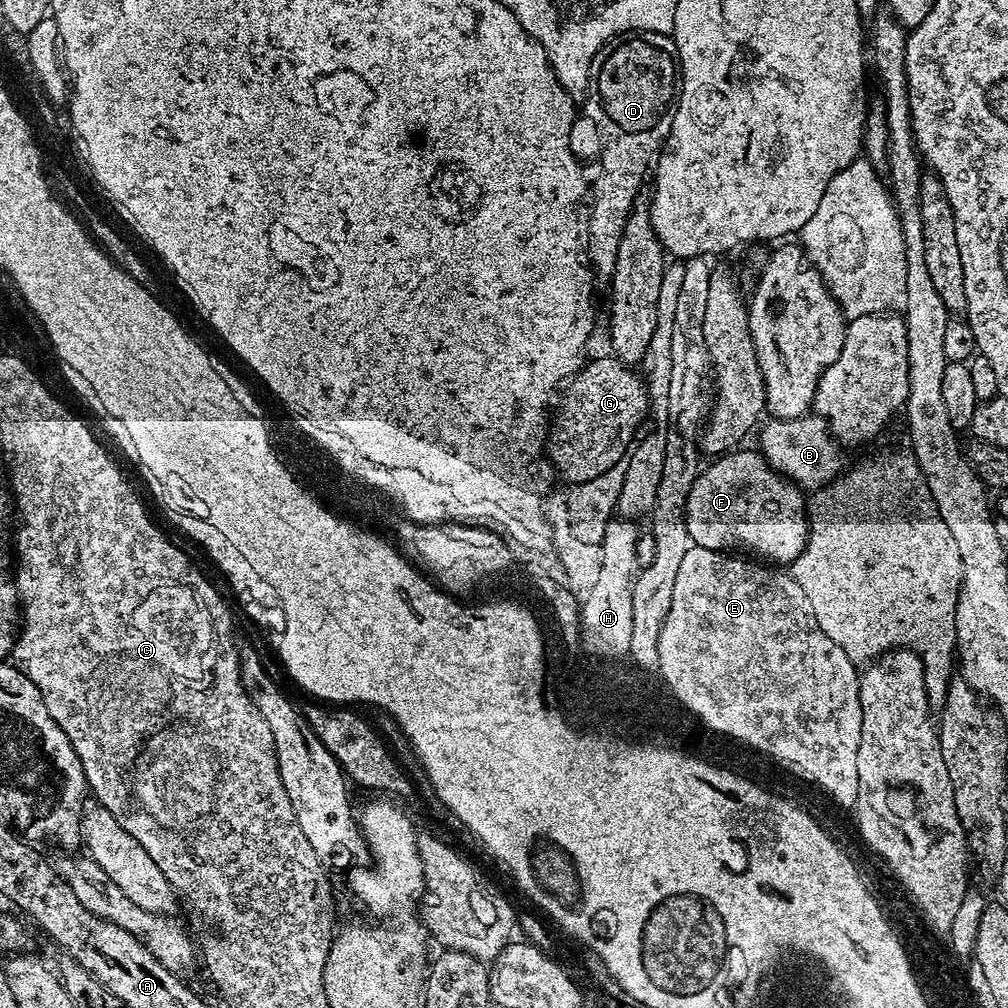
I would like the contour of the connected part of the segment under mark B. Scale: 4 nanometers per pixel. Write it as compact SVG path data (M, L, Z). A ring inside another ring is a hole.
M815 414L799 416L793 420L769 419L759 429L759 451L765 460L780 473L788 477L793 484L804 490L823 488L841 475L840 451L841 445L832 439L828 424Z

